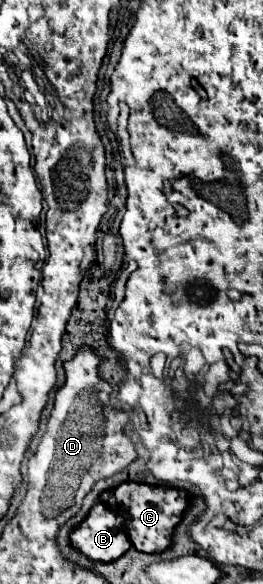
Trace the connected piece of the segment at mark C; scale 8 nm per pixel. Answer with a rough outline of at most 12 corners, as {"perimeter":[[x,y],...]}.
{"perimeter":[[123,482],[99,498],[125,512],[129,540],[163,552],[187,506],[169,486]]}

